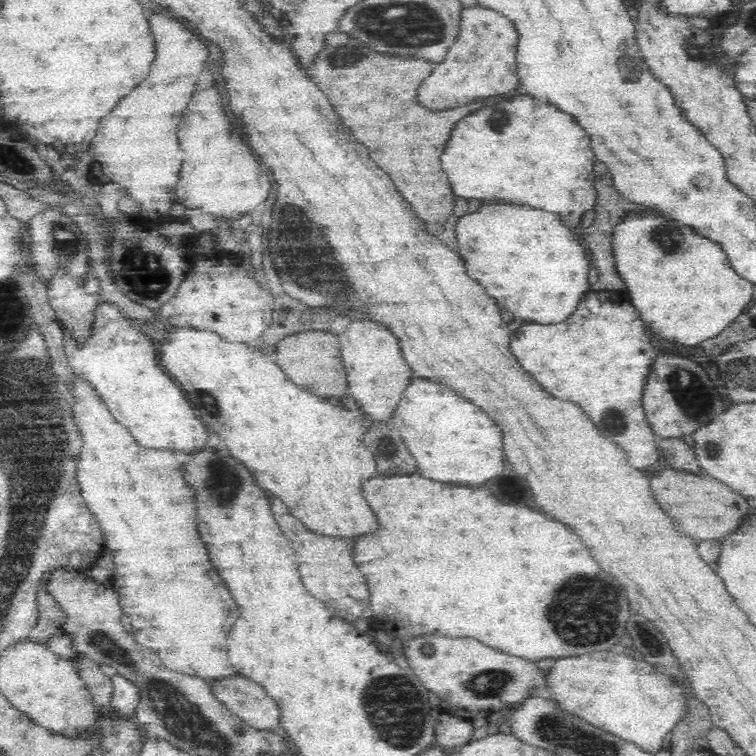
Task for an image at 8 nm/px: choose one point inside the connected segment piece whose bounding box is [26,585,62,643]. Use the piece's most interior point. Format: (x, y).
(50, 617)

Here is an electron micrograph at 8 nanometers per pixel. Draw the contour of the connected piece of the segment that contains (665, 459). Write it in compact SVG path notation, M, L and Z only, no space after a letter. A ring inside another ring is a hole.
M680 437L658 438L657 443L661 456L661 465L700 474L698 470L701 469L698 463L695 462L693 449Z

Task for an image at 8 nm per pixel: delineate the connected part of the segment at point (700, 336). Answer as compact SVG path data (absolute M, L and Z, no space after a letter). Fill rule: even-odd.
M646 212L644 216L626 216L613 229L611 252L618 276L626 282L626 290L632 306L640 312L640 318L648 330L666 336L668 342L694 346L710 336L720 334L736 316L740 316L750 302L752 282L734 272L728 254L714 240L708 240L694 232L688 224L658 216L658 212Z

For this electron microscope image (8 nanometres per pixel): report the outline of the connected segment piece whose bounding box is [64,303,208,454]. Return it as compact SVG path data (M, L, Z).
M104 303L102 306L112 308L98 308L98 326L90 336L92 340L88 340L90 344L86 342L86 348L80 348L81 344L64 330L66 354L72 368L78 368L78 372L86 372L86 376L90 376L112 414L120 424L130 428L138 444L146 444L150 448L174 448L192 454L202 450L208 440L208 430L196 416L182 388L160 368L160 352L156 342L146 336L140 323L126 317L114 303Z

